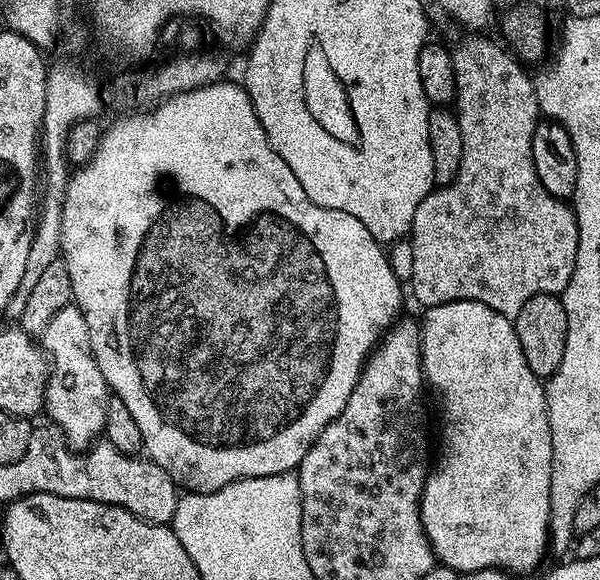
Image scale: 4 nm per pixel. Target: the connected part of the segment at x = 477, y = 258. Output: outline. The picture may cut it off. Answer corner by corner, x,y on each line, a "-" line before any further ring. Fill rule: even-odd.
472,34
469,40
461,42
457,48
451,49
454,62
454,82
456,98
454,111
458,118
458,126
462,126
462,162
458,166
458,174
454,182
433,187
426,198
422,198
418,210
414,210
414,222
410,233
412,240
412,296
423,306
473,300
482,302
482,306
490,306
490,310
498,310
498,314
515,318
518,310
534,298
534,294
557,295
564,291
566,282
570,282
570,274
574,274
574,258
578,254
578,222
572,212
571,203
567,199
550,194
546,186
538,178
534,170
532,157
532,139
534,130
541,115
540,103
536,101
536,85
533,77
524,73
525,65
507,47
499,48
492,40
483,40
483,35

